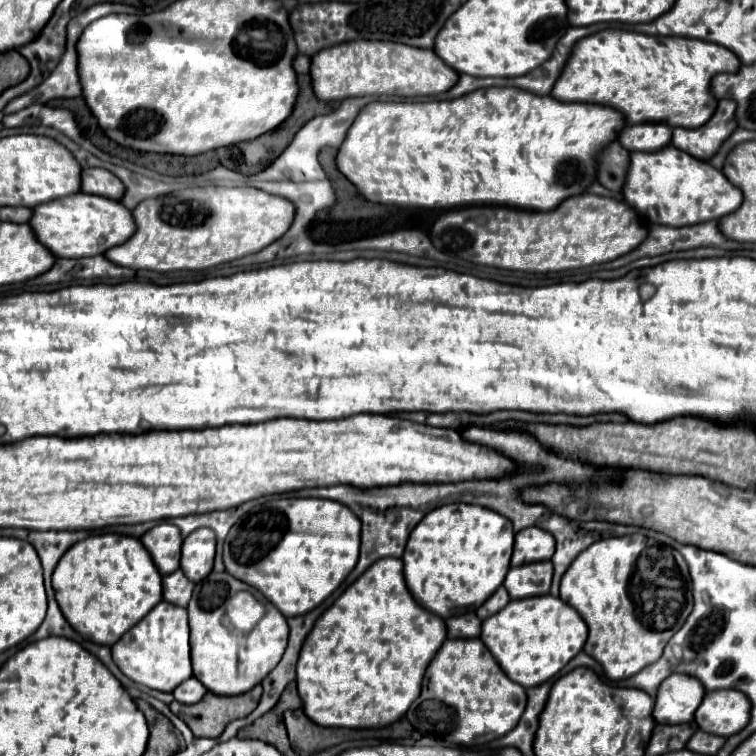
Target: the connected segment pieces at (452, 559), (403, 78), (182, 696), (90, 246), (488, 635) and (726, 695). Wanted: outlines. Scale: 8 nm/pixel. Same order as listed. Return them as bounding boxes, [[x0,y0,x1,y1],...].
[[402,503,514,619],[312,39,458,101],[172,677,206,705],[30,193,136,257],[480,595,588,689],[696,689,750,737]]

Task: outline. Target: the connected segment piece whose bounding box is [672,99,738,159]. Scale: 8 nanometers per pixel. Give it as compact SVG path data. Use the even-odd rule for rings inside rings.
M722 99L714 117L698 129L674 129L672 145L688 151L698 159L712 159L720 145L734 133L738 123L734 123L734 101Z

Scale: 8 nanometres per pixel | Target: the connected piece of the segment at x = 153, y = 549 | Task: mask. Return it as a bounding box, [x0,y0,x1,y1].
[140,523,182,575]

